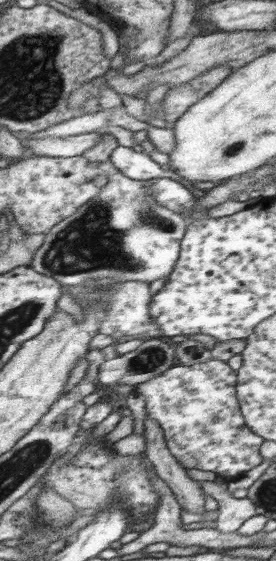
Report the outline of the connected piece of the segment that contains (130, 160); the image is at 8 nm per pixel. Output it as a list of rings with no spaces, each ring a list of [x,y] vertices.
[[[118,146],[111,153],[109,160],[124,176],[128,176],[131,180],[146,182],[152,178],[171,175],[167,168],[156,164],[150,155],[136,152],[132,148]]]

